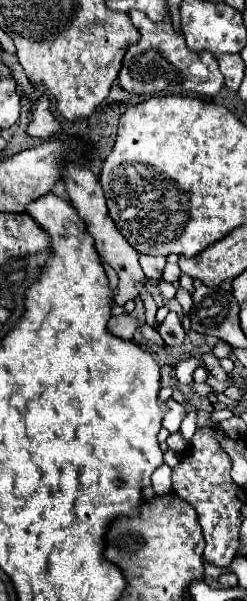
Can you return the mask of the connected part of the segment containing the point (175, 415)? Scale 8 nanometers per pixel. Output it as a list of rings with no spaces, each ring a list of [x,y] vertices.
[[[170,398],[170,400],[166,400],[162,404],[162,410],[164,410],[164,422],[162,422],[162,426],[168,428],[170,432],[178,432],[180,430],[180,422],[186,416],[186,408],[180,402]]]

